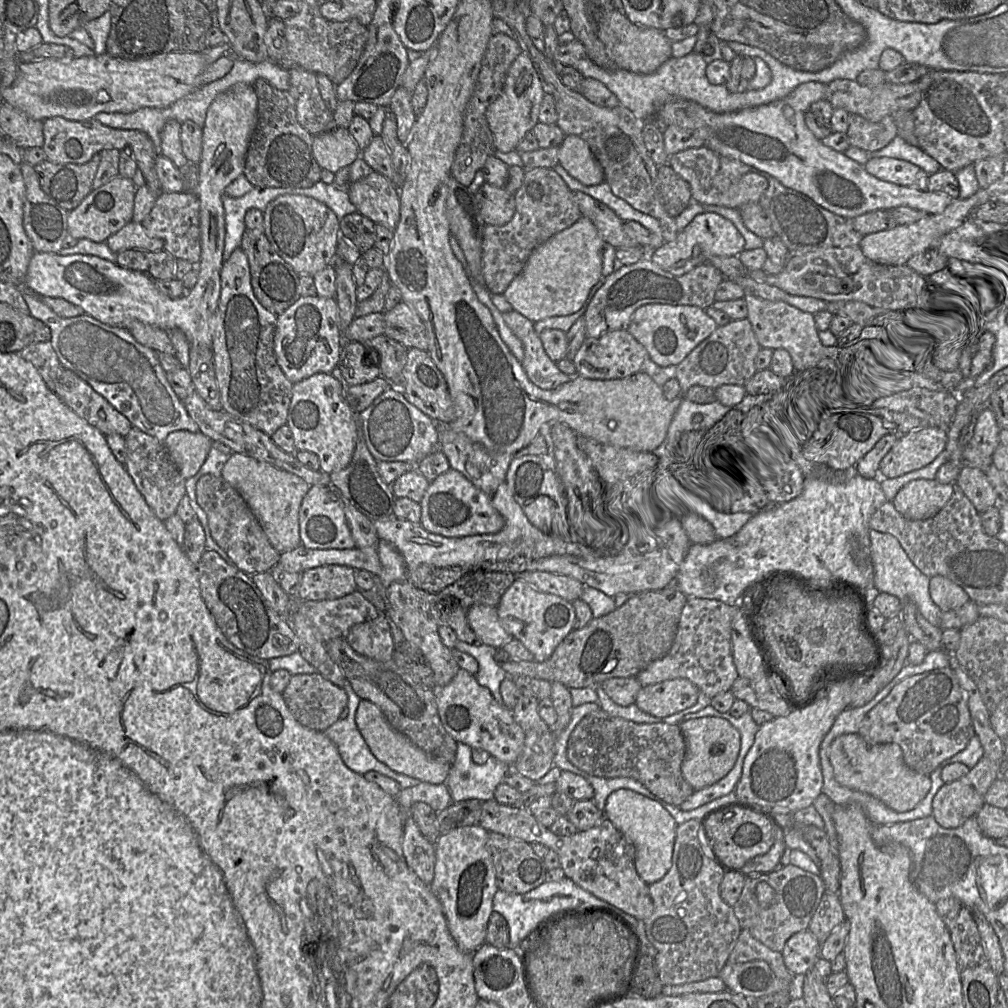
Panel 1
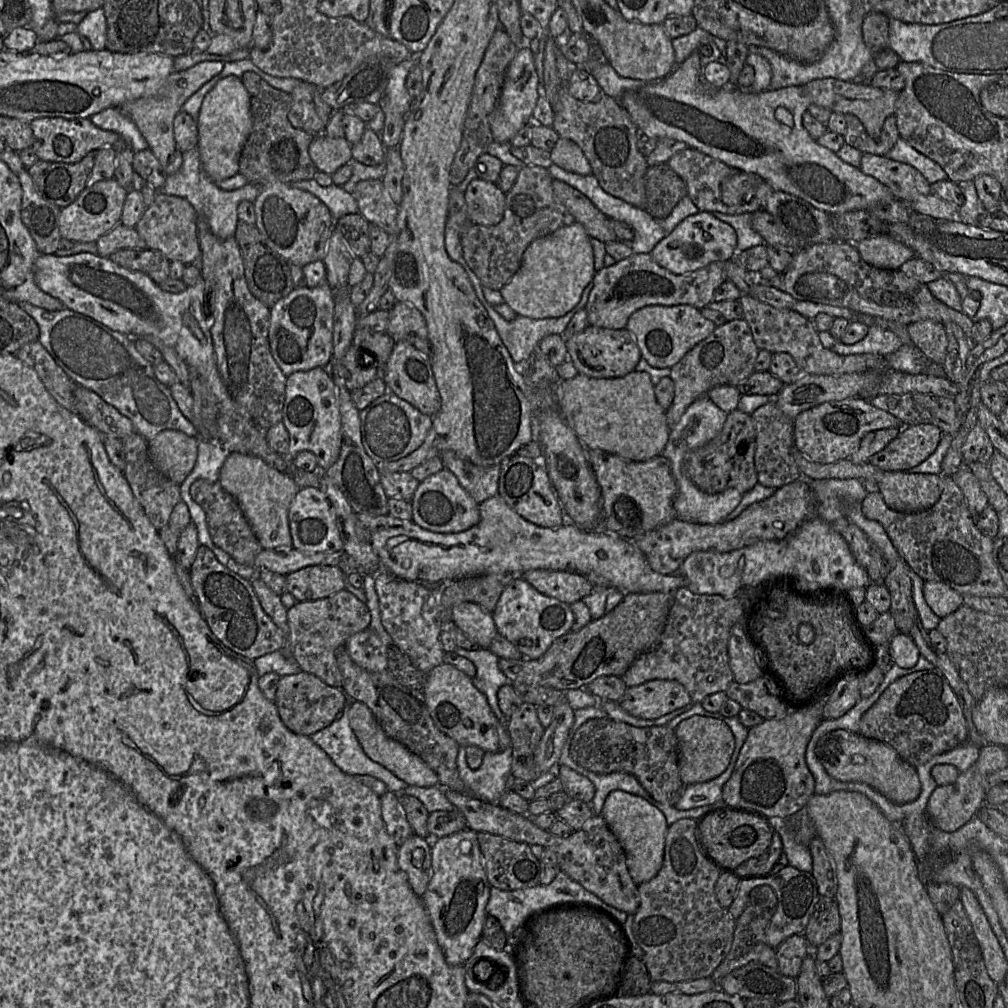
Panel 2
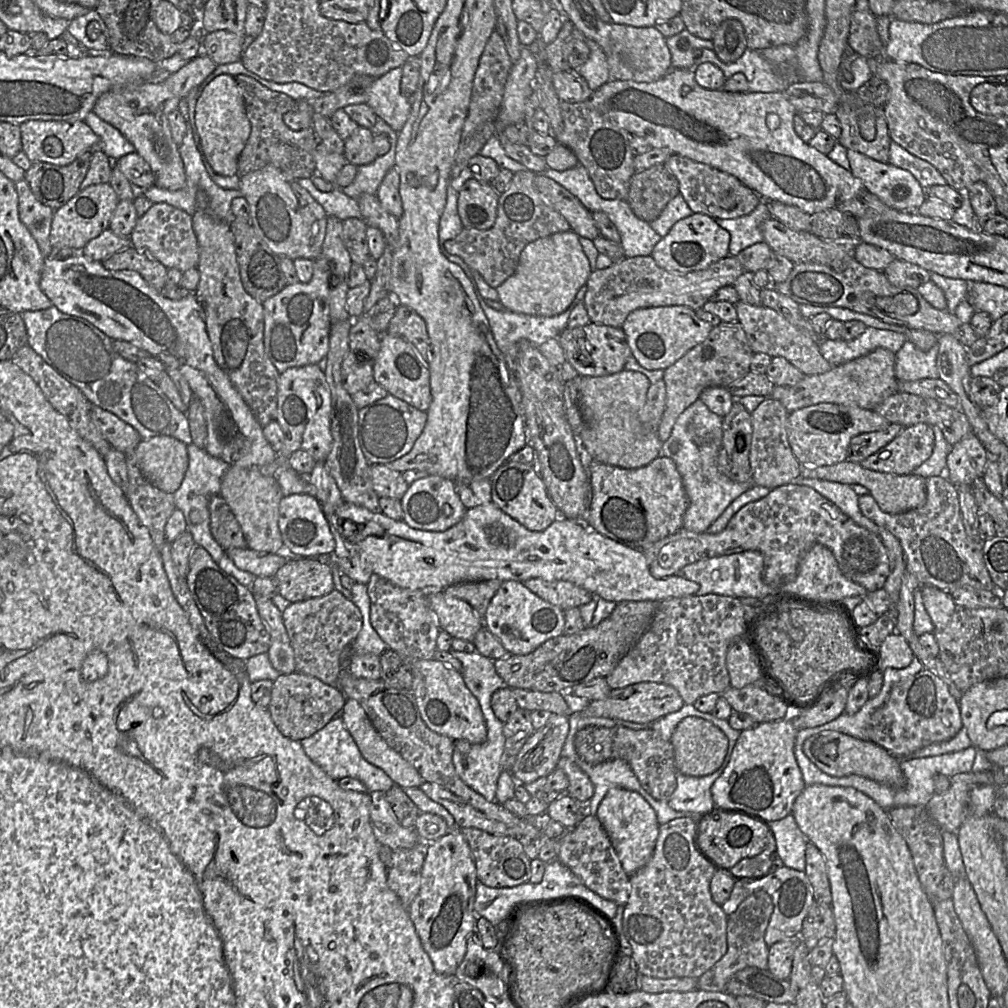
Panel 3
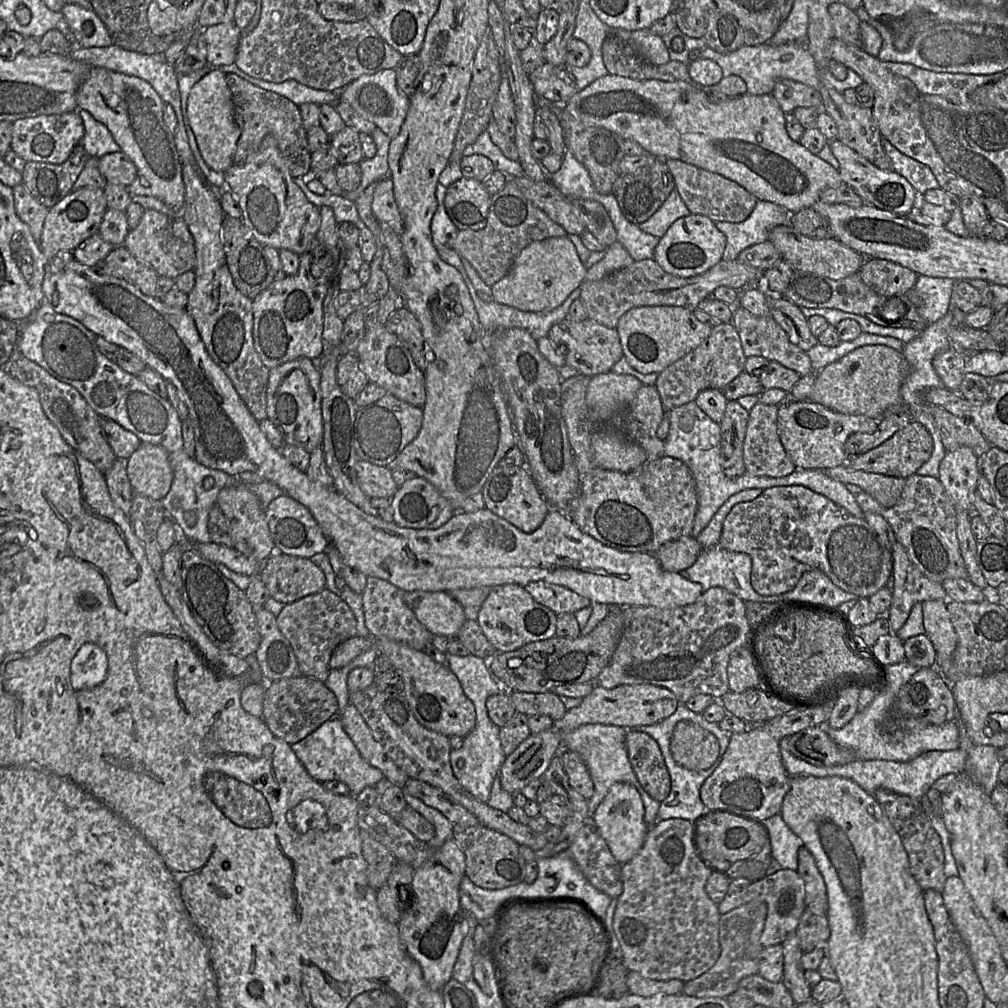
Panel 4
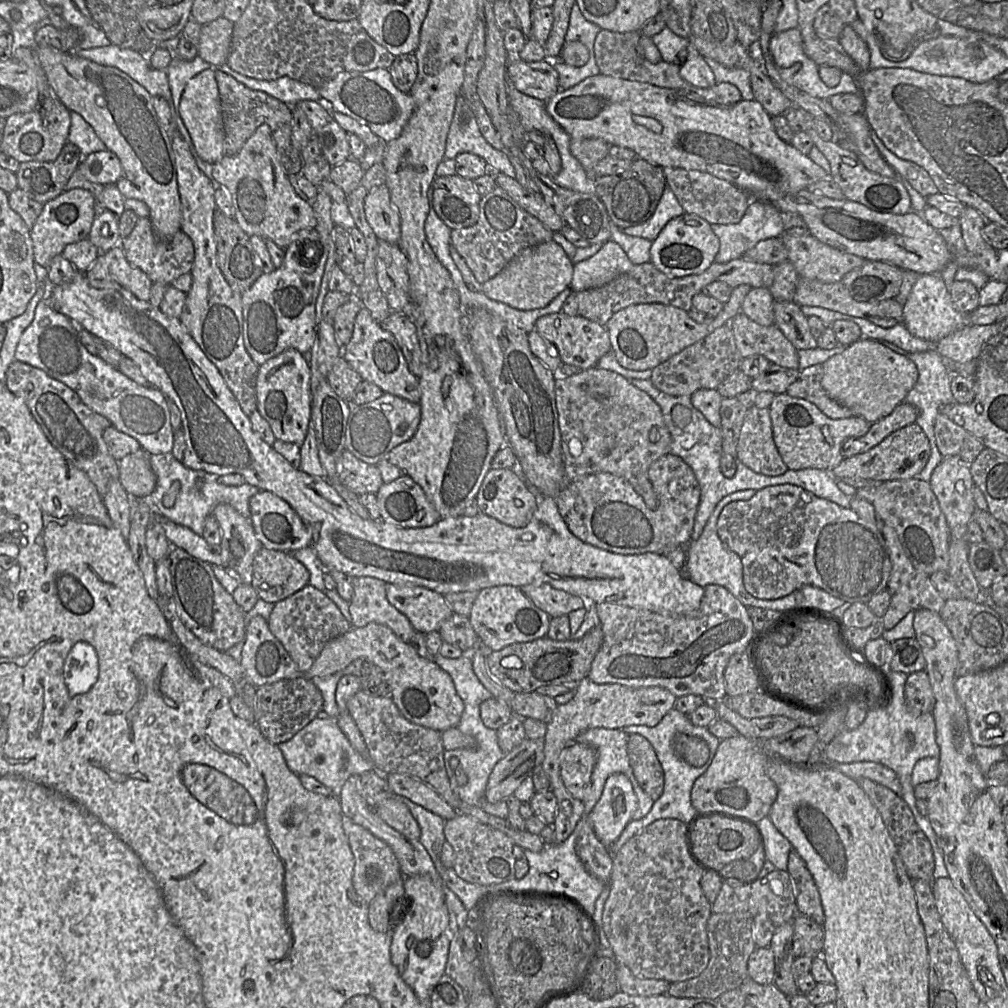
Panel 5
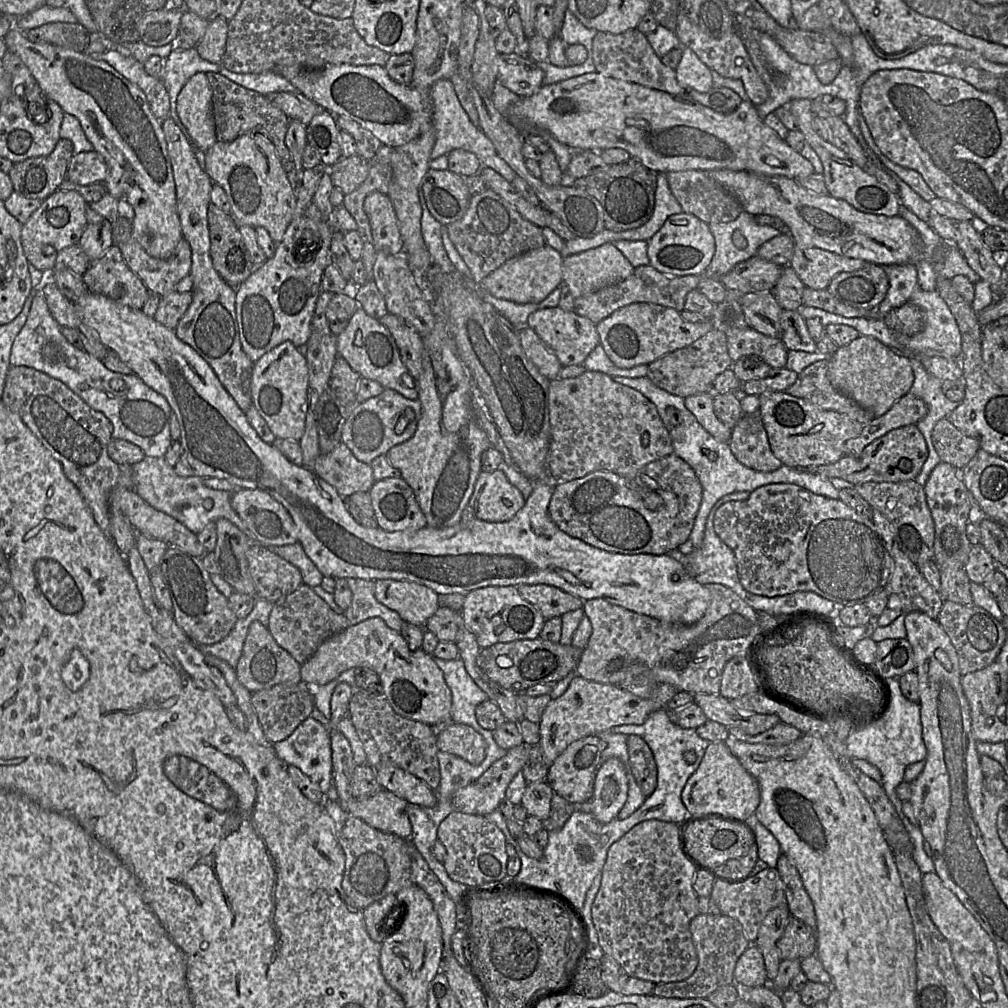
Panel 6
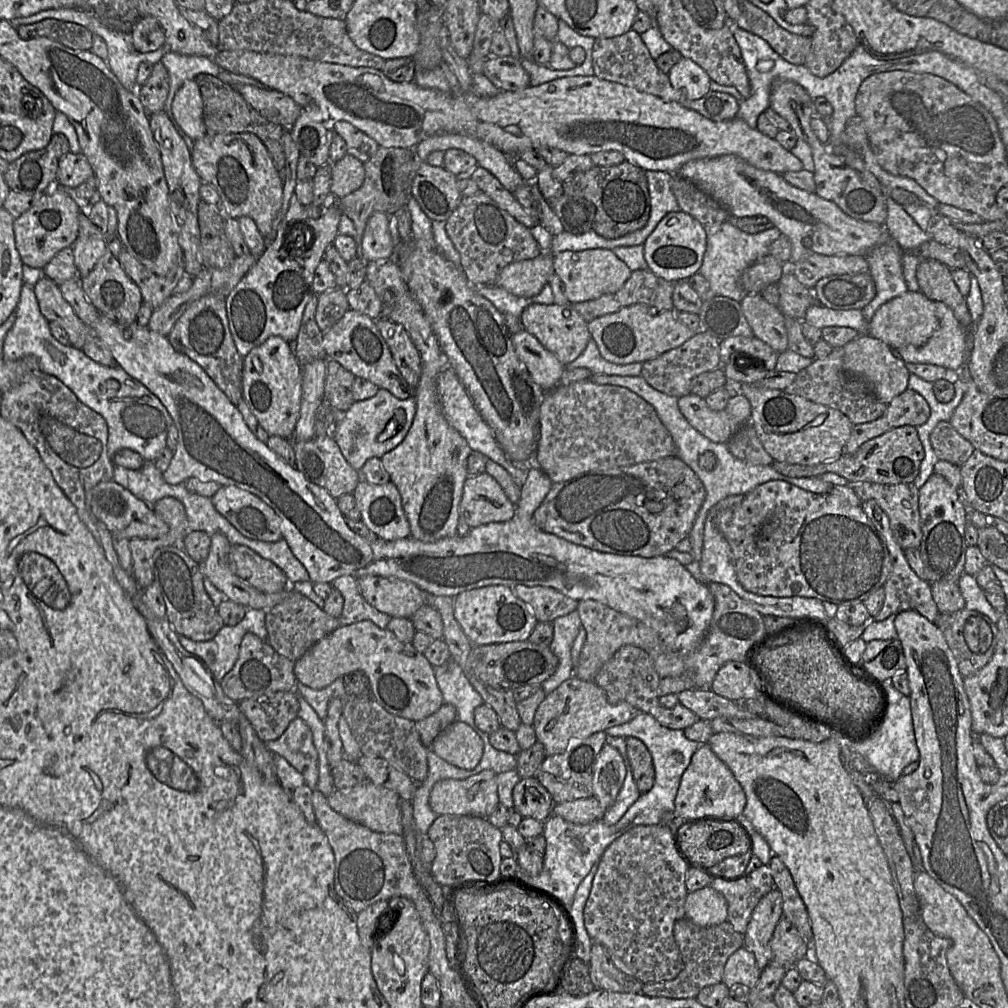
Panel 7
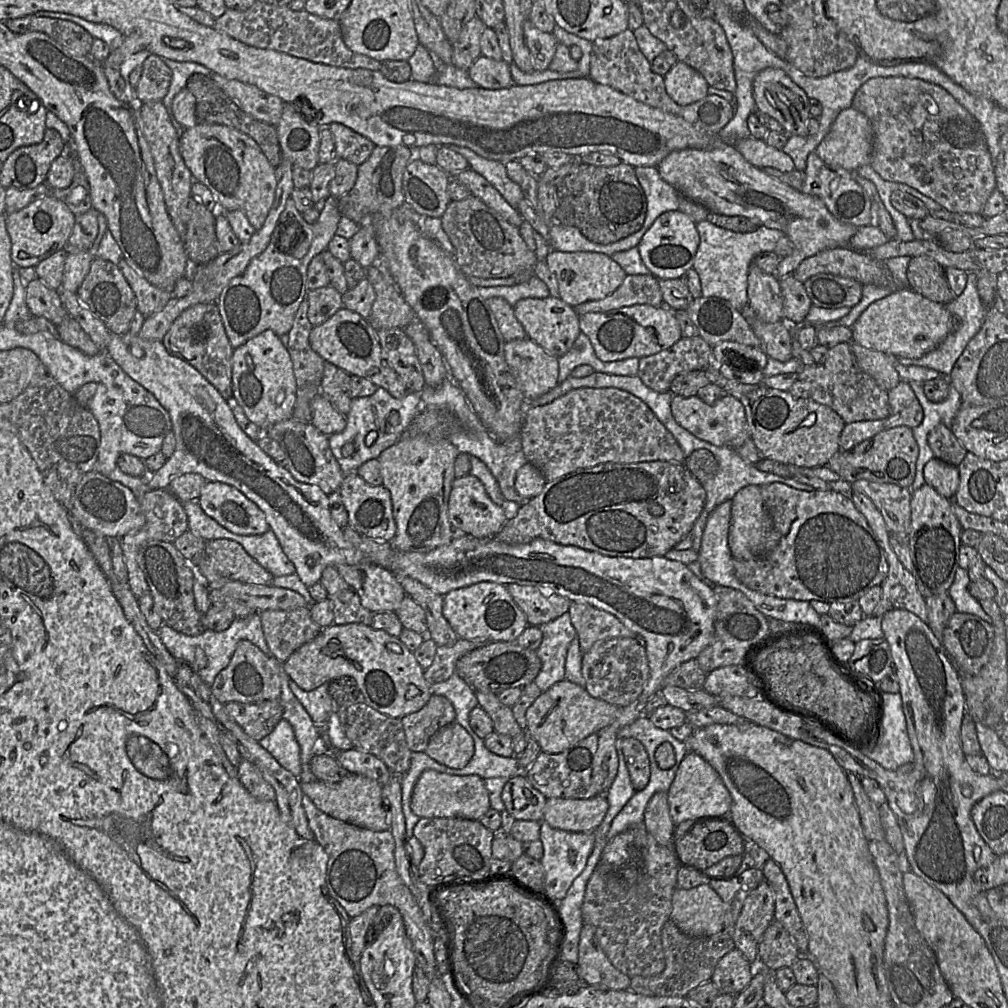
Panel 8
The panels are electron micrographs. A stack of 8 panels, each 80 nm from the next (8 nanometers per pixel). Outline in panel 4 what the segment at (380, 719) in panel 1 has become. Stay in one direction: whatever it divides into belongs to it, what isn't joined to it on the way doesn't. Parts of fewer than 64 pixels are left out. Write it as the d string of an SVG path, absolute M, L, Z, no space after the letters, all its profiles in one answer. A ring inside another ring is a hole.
M349 703L337 716L362 758L379 769L384 777L394 785L403 788L410 777L386 755L382 745L376 741L358 709Z

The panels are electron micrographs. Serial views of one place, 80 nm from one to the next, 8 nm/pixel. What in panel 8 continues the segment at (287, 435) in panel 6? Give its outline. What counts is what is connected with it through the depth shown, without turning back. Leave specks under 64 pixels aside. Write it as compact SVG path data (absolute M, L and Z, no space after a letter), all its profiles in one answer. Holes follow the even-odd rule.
M265 330L234 349L232 390L247 418L262 429L293 416L298 390L293 363L284 341L274 331Z

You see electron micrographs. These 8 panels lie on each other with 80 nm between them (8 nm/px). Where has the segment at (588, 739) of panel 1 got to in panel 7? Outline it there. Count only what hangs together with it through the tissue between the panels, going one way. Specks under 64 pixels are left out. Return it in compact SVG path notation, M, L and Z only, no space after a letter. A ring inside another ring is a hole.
M633 736L626 737L626 749L639 791L648 792L653 787L655 778L651 753L640 739Z

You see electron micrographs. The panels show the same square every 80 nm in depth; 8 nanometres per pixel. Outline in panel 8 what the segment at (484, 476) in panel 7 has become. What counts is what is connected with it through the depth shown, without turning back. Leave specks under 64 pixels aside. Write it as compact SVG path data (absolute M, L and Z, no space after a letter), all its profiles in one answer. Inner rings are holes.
M469 474L453 481L448 500L448 518L454 529L482 539L495 536L509 519L509 513L493 502L477 477Z

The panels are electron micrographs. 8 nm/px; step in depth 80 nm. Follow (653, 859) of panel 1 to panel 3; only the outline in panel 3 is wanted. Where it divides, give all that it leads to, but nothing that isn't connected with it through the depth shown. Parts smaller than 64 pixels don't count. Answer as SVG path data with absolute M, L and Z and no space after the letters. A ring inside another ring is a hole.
M610 788L595 814L607 832L628 876L644 867L652 857L660 824L650 804L637 792L624 788Z

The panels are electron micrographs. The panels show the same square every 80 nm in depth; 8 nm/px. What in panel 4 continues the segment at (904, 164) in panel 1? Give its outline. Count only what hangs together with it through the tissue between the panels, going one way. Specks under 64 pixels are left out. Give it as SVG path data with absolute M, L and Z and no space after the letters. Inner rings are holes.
M838 140L828 141L827 144L839 162L838 172L842 184L851 187L863 199L865 205L874 206L897 214L907 214L913 208L916 209L916 204L920 196L903 176L893 169L879 169Z

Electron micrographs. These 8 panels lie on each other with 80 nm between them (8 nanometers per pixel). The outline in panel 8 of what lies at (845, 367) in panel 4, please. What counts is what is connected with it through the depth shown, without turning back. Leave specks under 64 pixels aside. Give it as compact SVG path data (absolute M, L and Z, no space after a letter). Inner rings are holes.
M852 342L851 347L858 366L885 390L889 391L901 382L895 368L897 358L881 351L868 349Z

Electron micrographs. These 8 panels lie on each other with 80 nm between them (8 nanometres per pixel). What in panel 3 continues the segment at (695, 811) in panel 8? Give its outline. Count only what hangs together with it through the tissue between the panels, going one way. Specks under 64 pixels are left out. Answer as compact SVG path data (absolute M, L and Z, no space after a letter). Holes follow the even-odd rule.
M790 716L774 722L757 723L754 727L741 731L727 766L711 787L715 806L742 808L759 814L768 822L791 814L795 799L806 786L794 752L797 732Z

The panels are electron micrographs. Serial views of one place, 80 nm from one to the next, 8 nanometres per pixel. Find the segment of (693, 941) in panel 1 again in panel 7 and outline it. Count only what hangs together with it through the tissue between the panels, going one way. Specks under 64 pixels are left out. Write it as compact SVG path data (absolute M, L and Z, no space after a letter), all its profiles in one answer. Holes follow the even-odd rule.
M669 824L638 825L616 838L605 849L598 863L597 871L592 881L591 891L584 907L584 925L593 942L599 943L607 949L614 965L620 971L629 976L633 976L642 983L673 980L684 969L684 962L674 939L673 929L677 920L685 918L685 900L689 893L685 885L685 879L688 869L691 868L682 853L678 850L675 828L677 830L678 826L671 826Z

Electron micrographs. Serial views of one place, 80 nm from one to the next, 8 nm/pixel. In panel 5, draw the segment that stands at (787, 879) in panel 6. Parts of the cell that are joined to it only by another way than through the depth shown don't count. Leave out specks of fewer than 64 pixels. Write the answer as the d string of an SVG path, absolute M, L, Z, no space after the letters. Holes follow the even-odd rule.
M794 849L789 853L786 871L795 884L795 899L798 913L804 914L822 925L824 913L818 888L805 861Z

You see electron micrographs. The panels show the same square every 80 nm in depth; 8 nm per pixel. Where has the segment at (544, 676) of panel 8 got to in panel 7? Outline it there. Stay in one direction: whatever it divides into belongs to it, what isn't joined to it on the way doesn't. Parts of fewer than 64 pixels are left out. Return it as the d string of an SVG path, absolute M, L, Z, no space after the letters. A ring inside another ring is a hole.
M575 610L567 615L556 618L552 621L552 624L553 639L549 648L558 658L558 666L555 673L541 684L541 688L547 694L574 676L571 650L581 627L581 620L578 611Z

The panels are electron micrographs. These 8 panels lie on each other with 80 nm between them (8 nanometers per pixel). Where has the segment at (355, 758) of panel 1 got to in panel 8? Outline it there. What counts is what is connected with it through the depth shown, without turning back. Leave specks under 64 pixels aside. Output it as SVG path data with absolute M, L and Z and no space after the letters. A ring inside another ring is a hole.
M282 719L273 731L259 741L277 761L298 779L302 772L300 747L291 724Z

